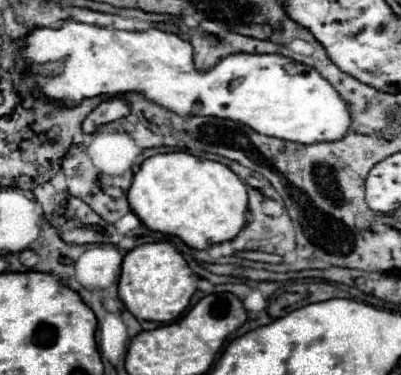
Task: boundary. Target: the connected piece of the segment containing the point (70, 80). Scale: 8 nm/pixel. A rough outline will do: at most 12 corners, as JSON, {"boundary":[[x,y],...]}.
{"boundary":[[75,19],[35,27],[47,101],[141,93],[295,143],[349,111],[313,69],[237,53],[211,71],[179,35]]}

